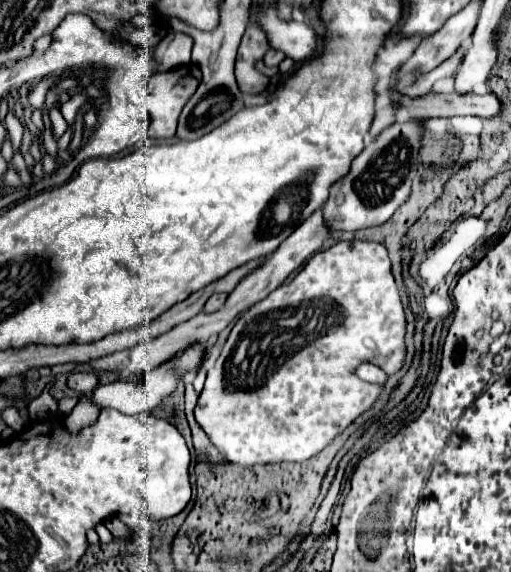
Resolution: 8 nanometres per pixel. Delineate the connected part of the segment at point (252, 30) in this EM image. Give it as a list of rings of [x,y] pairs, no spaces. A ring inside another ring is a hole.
[[[257,22],[249,24],[241,38],[237,62],[235,62],[235,78],[241,92],[259,94],[269,86],[269,76],[257,70],[257,62],[263,60],[265,52],[269,50],[271,50],[271,44],[265,30]]]

